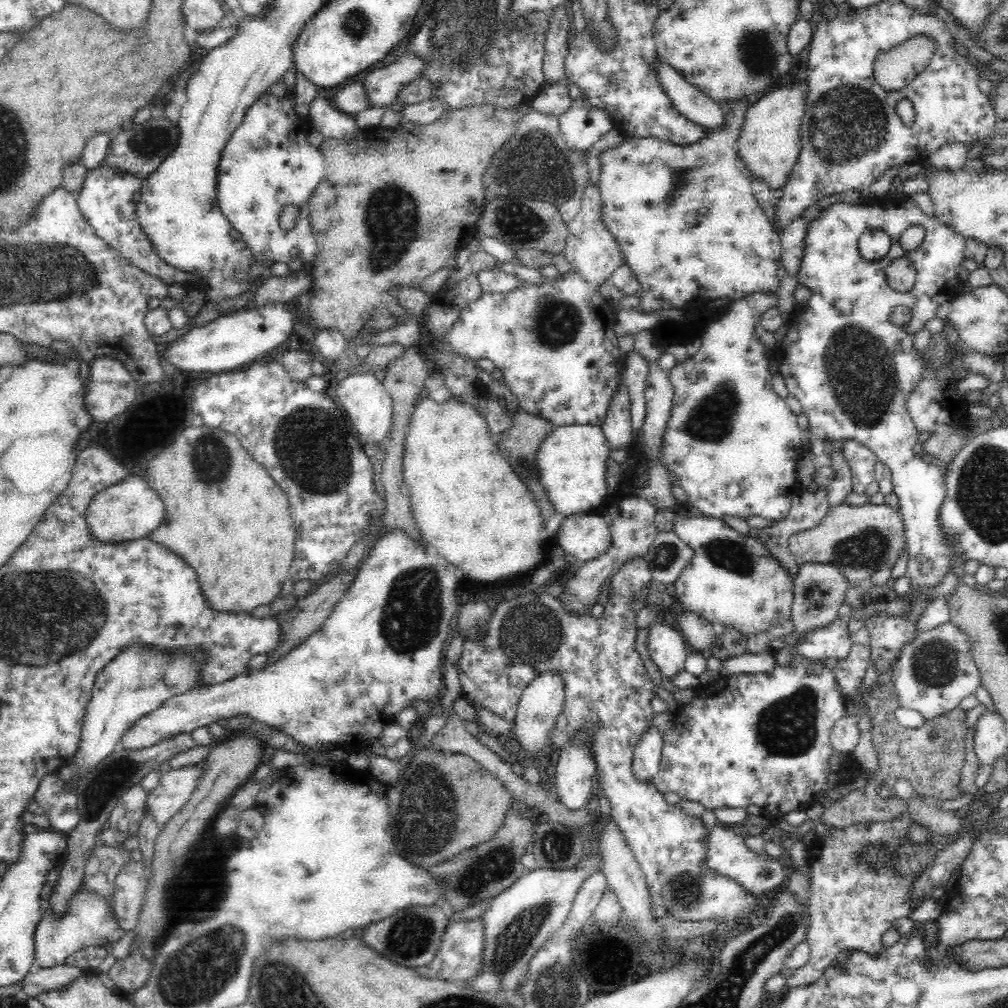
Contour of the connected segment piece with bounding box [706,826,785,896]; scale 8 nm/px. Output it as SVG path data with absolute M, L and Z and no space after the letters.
M714 826L714 830L708 836L707 861L716 872L724 876L730 876L732 880L738 881L744 888L756 896L762 895L765 890L776 888L784 880L784 866L778 864L778 860L768 856L756 856L746 850L744 838L732 830L724 830L720 826Z

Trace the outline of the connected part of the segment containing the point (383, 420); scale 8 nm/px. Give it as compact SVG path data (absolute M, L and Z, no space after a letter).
M374 372L349 374L341 378L337 386L337 395L340 402L344 404L344 410L348 412L352 424L358 428L358 434L366 442L378 442L386 440L387 434L391 430L392 422L392 399L386 392L383 384L374 377Z

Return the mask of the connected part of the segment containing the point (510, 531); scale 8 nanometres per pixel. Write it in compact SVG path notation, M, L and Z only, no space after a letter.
M421 395L405 433L403 481L408 487L411 511L422 540L453 564L460 575L472 580L494 582L512 575L526 579L546 554L546 542L540 538L546 520L540 516L527 485L500 453L484 417L468 403L458 403L453 398L439 403Z

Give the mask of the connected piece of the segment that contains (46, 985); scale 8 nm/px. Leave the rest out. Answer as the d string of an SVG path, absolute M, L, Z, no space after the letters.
M66 964L52 968L35 967L18 983L28 996L36 997L40 993L64 989L83 974L83 969Z

